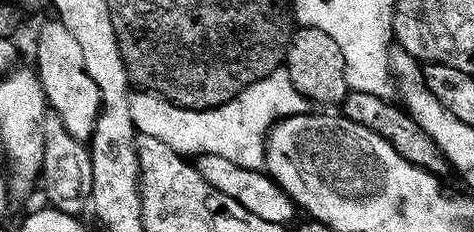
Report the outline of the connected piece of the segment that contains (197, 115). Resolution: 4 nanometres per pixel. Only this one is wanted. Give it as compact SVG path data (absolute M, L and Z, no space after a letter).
M284 66L214 109L182 109L160 95L141 90L135 91L130 100L131 120L142 136L153 136L185 156L224 156L234 164L252 170L265 167L269 130L281 119L309 113L311 108L311 102L294 88Z

